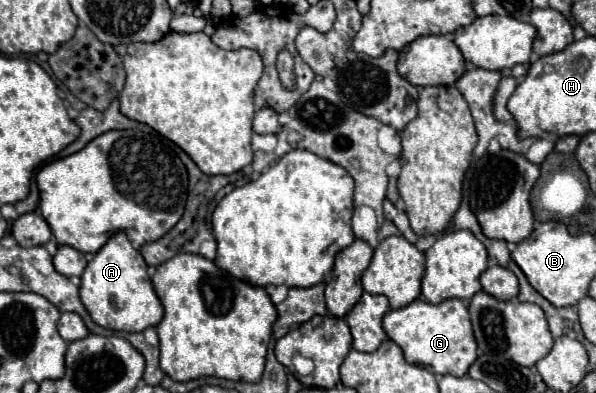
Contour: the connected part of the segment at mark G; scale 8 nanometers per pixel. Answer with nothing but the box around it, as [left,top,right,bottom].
[382,299,476,375]

